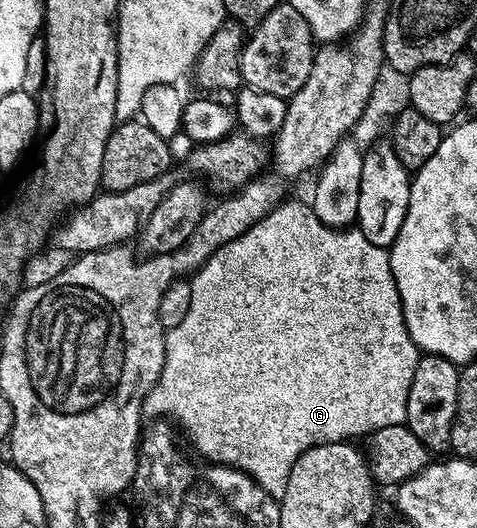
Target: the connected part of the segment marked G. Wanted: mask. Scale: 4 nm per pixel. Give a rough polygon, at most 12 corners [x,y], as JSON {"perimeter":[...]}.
{"perimeter":[[287,200],[195,271],[145,406],[285,496],[406,423],[390,253]]}

